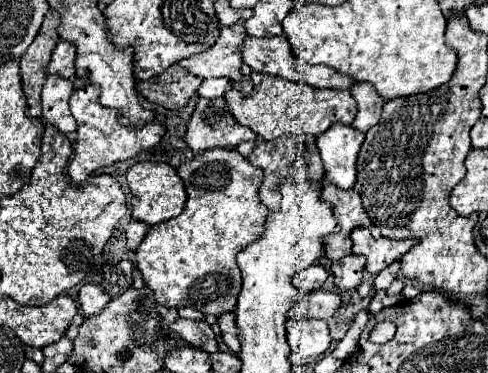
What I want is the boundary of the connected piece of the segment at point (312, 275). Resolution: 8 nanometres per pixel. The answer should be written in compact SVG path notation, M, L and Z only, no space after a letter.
M315 263L315 265L299 271L299 273L293 277L293 285L297 287L297 291L299 291L301 295L305 295L305 293L309 293L309 291L319 289L319 287L325 283L325 279L327 279L325 267Z

